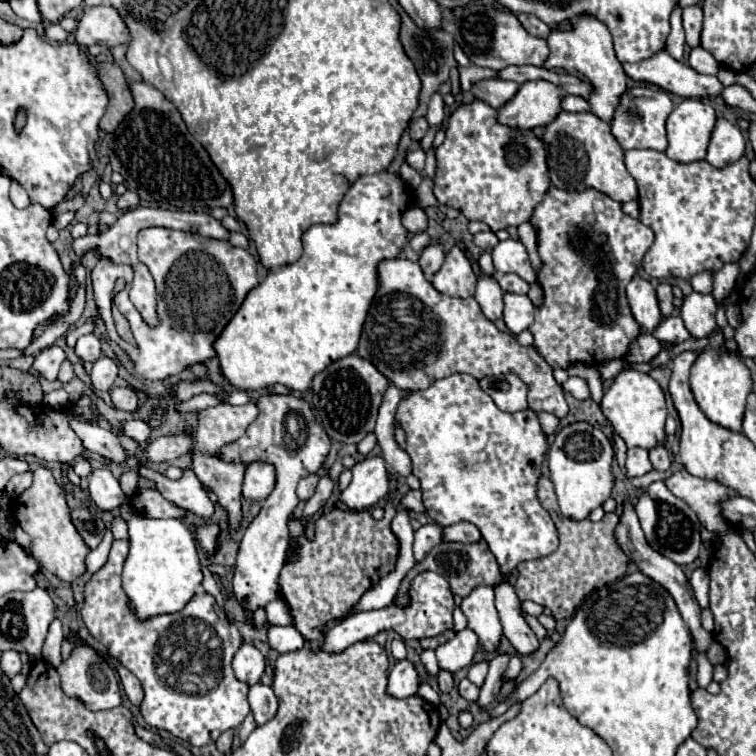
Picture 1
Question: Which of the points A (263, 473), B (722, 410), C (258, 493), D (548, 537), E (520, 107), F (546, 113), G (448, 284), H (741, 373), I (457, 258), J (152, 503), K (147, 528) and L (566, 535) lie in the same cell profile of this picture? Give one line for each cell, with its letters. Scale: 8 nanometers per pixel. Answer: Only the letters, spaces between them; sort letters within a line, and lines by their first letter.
A C
B H
D
E F
G I
J
K
L

